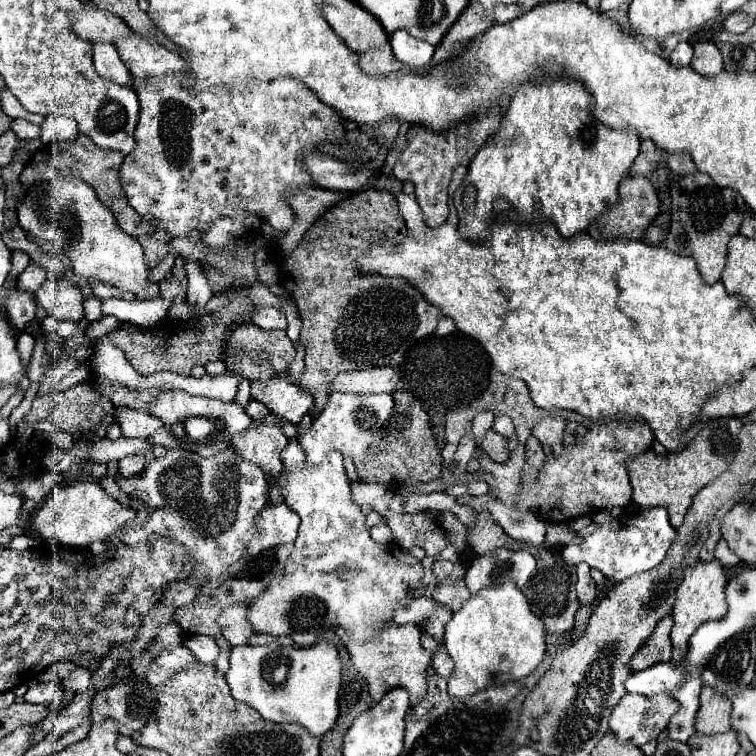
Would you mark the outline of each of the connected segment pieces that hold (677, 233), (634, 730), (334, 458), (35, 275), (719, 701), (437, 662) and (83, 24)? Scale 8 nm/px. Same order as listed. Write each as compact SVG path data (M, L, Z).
M704 173L686 175L672 187L672 225L664 247L678 255L692 255L702 279L716 283L726 265L726 245L730 237L738 233L744 211L746 203L734 189L718 187L712 177Z
M626 693L612 709L610 731L622 739L622 743L642 747L644 743L656 739L662 729L666 729L678 707L680 705L668 695L646 697Z
M330 453L328 463L318 467L304 465L298 471L284 471L276 483L284 489L286 505L300 515L300 527L282 577L278 583L274 579L264 595L248 607L254 631L290 635L302 647L312 645L322 629L332 627L346 629L354 641L374 637L392 621L394 609L412 599L424 575L422 563L408 551L400 555L394 543L382 545L370 537L366 517L350 499L342 455Z
M30 263L30 265L28 265L28 269L18 277L18 287L20 287L22 291L36 293L44 279L46 279L46 271L44 271L40 265Z
M704 685L700 691L700 709L696 713L696 733L714 735L730 731L730 711L730 701Z
M440 645L440 649L432 655L432 669L440 675L440 677L444 677L444 679L450 679L450 675L452 675L452 659L450 659L450 655L446 653L446 649L444 649L444 645Z
M86 3L84 11L74 19L74 33L86 41L102 41L102 43L116 43L134 35L134 31L116 15L108 11L100 11L96 5Z

